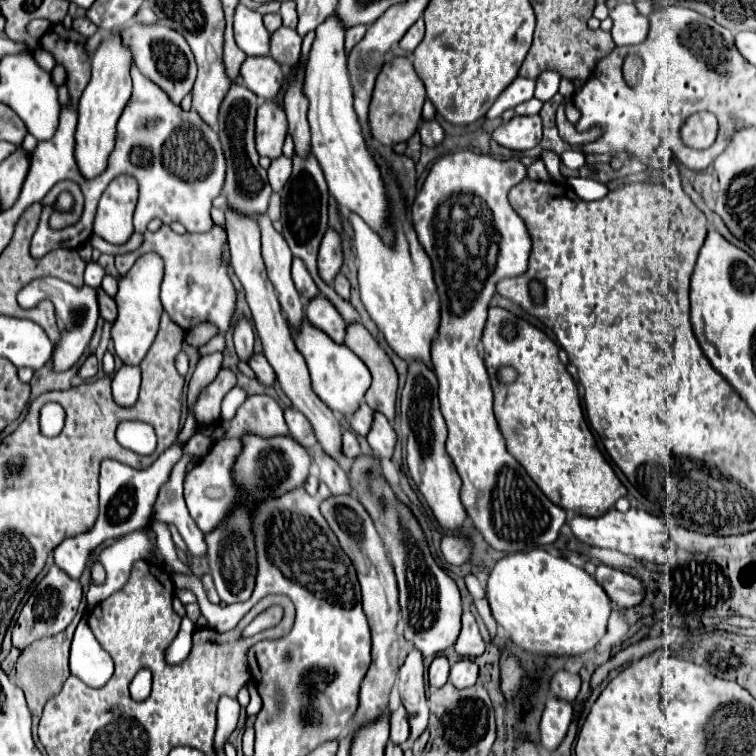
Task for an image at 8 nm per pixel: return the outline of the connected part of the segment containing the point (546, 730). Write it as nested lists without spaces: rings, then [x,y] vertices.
[[[548,697],[540,723],[540,741],[544,749],[554,751],[562,743],[570,721],[572,721],[572,705],[568,701],[558,701],[558,697]]]

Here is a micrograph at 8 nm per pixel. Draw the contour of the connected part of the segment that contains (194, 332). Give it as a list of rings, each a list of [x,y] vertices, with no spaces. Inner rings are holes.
[[[202,323],[202,325],[198,325],[198,327],[194,327],[194,329],[188,331],[186,341],[188,341],[190,345],[202,347],[202,345],[208,343],[214,335],[216,335],[216,327],[214,327],[214,325],[208,325],[208,323]]]

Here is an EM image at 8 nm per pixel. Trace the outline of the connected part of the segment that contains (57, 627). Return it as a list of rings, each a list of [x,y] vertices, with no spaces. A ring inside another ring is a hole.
[[[52,565],[50,571],[46,573],[46,577],[36,585],[36,589],[30,593],[26,605],[22,607],[18,623],[16,623],[16,627],[12,631],[14,647],[24,649],[36,639],[52,637],[52,635],[64,631],[70,625],[70,621],[74,619],[80,601],[82,601],[82,585],[80,585],[80,581],[68,577],[68,573],[64,573],[60,567]]]

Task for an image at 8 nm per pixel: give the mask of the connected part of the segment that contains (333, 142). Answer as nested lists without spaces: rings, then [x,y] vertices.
[[[336,15],[328,17],[316,29],[316,41],[312,45],[304,75],[304,95],[310,103],[308,123],[312,133],[312,153],[324,171],[330,195],[336,197],[342,209],[356,211],[368,225],[372,225],[372,229],[376,229],[390,243],[392,229],[388,229],[386,189],[380,171],[376,171],[376,163],[366,149],[364,135],[352,105],[352,87],[344,53],[344,29]]]

